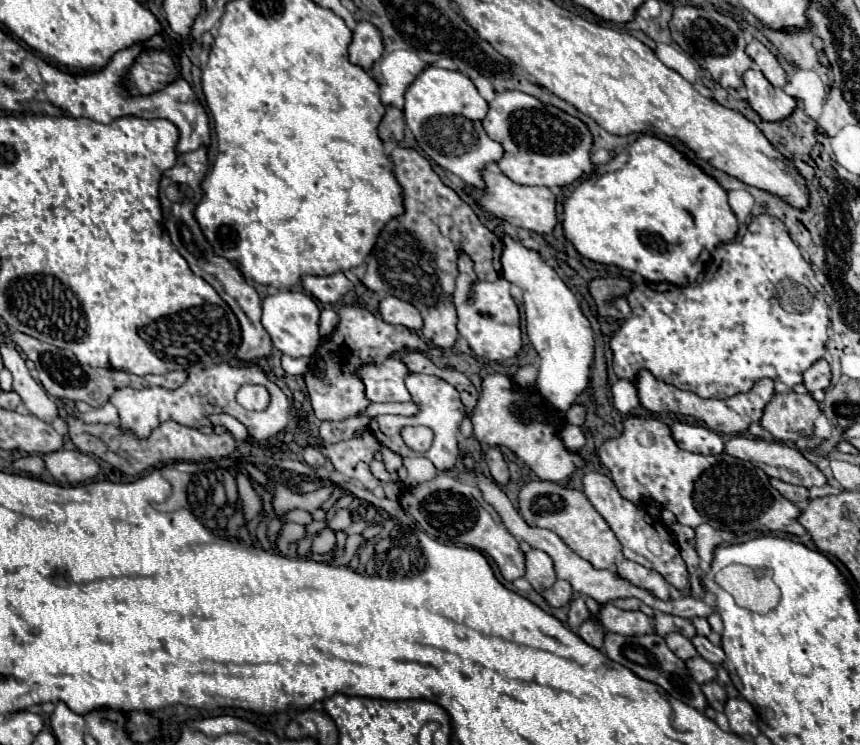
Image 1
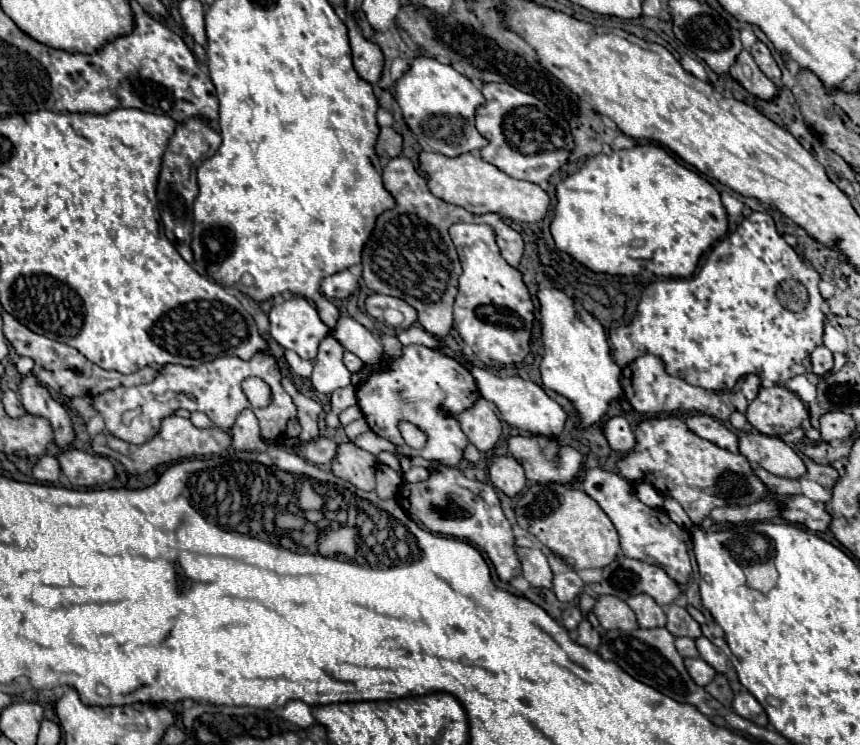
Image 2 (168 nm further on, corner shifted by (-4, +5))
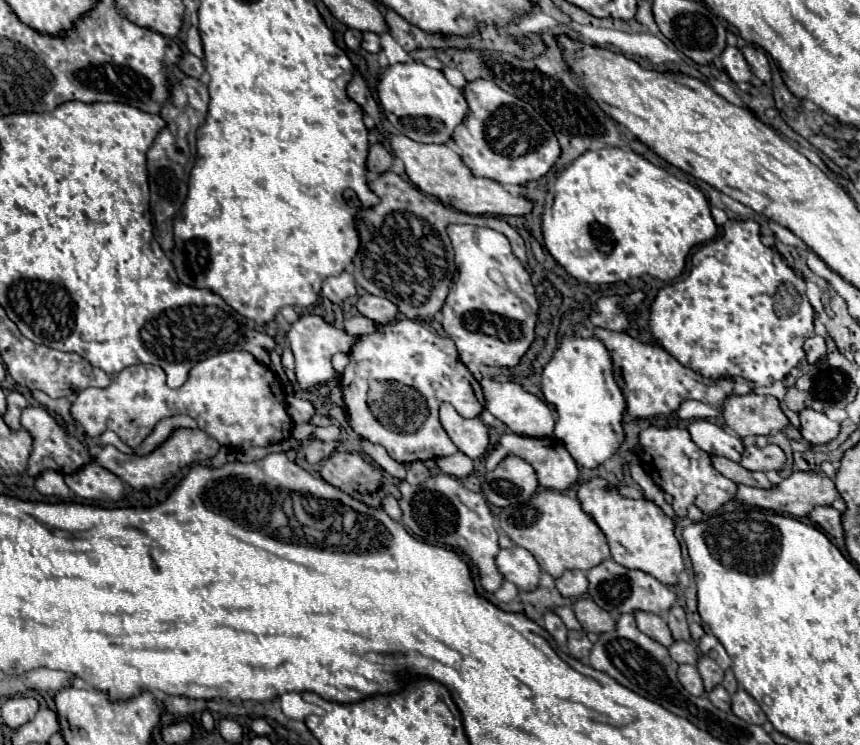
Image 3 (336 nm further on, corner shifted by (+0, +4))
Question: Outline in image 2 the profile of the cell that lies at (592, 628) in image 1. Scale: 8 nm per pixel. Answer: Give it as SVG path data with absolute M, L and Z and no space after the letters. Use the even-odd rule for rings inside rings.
M582 621L578 625L578 639L576 639L578 645L590 649L590 651L598 651L600 647L600 635L592 629L592 625L588 621Z

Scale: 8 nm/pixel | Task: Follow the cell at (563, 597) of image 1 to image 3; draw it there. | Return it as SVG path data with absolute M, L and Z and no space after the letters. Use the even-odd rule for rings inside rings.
M566 570L566 572L556 580L556 590L558 590L564 598L584 596L586 590L588 590L588 580L586 580L584 572L580 572L580 570Z

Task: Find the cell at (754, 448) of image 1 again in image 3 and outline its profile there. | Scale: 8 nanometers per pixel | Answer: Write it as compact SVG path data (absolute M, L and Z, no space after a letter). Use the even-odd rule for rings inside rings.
M766 444L762 448L758 446L746 446L740 464L748 470L760 470L760 472L780 472L786 466L786 454L776 444Z

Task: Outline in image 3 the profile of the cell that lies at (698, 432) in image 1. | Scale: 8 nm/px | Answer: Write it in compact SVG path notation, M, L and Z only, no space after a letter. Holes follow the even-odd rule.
M694 420L694 422L690 422L688 432L690 432L694 444L698 444L704 452L740 462L740 456L742 456L742 450L744 450L742 440L728 434L724 428L716 426L714 422Z

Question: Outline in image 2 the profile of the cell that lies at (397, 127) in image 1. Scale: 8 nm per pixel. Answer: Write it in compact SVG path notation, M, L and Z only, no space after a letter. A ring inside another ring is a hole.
M384 127L380 131L378 143L376 143L376 153L380 159L394 159L400 157L400 149L402 149L402 137L392 129L392 127Z

